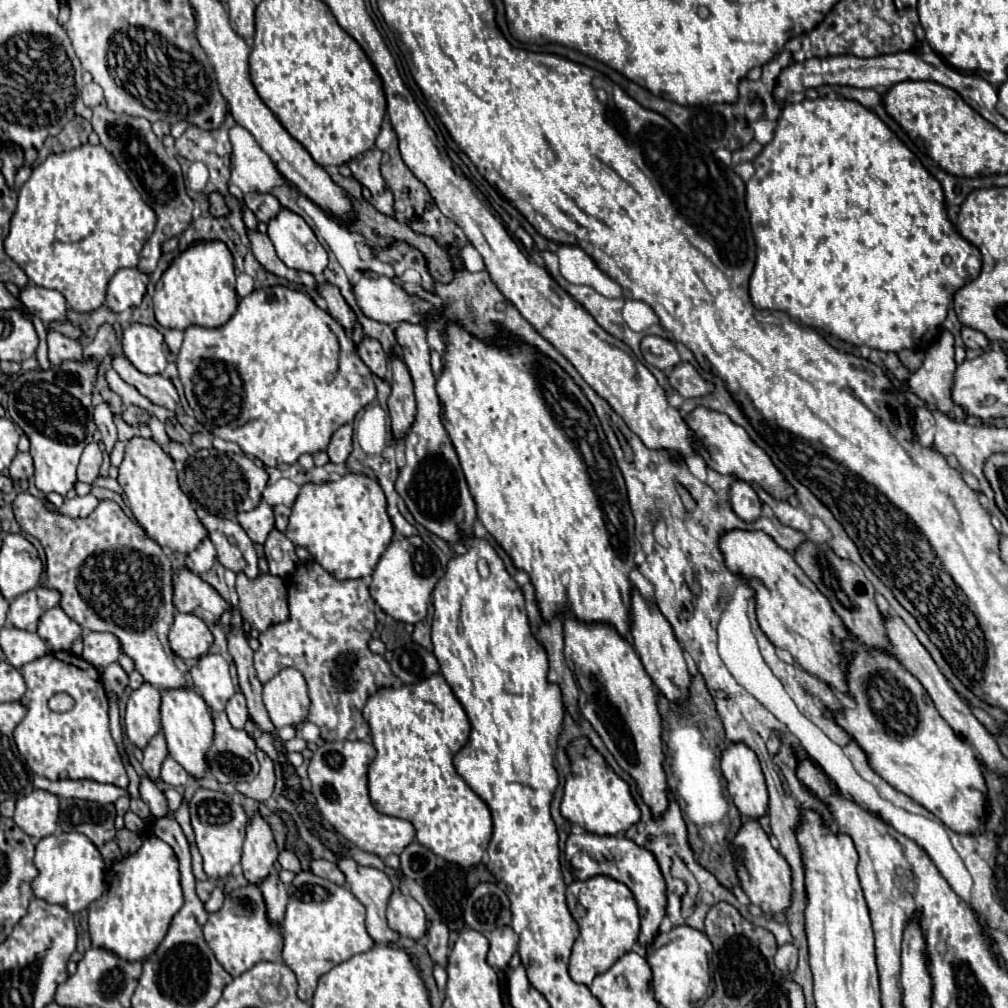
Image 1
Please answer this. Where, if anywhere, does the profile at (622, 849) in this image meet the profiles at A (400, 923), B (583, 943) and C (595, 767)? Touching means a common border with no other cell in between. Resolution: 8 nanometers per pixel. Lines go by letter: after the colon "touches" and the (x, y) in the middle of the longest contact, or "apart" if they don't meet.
A: apart
B: touches (635, 901)
C: touches (604, 835)

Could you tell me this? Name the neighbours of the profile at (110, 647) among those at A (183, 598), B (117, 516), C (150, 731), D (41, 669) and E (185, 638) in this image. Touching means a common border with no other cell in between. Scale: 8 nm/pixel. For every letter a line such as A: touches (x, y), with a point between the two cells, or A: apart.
A: apart
B: touches (109, 633)
C: apart
D: touches (88, 661)
E: apart

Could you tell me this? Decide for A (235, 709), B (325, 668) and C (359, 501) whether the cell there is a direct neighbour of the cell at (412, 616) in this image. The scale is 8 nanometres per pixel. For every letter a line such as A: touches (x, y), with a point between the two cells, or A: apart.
A: apart
B: touches (372, 597)
C: touches (378, 558)

